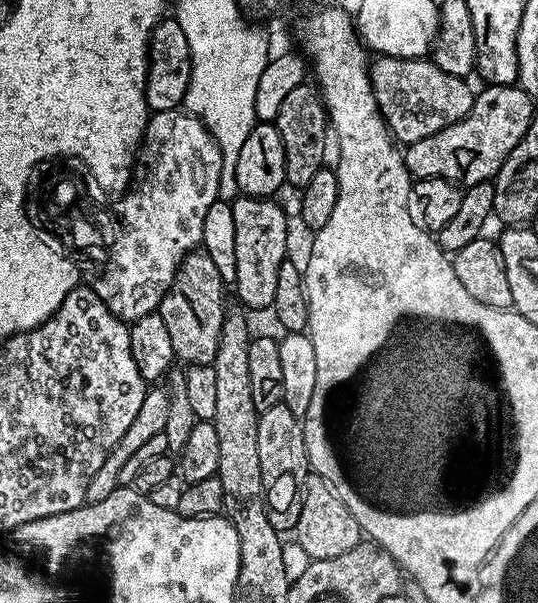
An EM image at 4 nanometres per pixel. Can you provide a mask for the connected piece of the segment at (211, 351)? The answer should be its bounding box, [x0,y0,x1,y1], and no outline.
[159,251,227,365]

